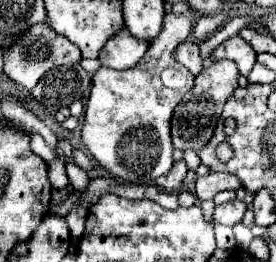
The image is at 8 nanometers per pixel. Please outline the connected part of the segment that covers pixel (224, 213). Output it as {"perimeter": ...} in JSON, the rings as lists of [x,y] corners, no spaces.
{"perimeter":[[[230,200],[230,202],[224,202],[224,204],[216,206],[214,220],[218,224],[224,224],[224,226],[234,226],[236,222],[242,220],[244,210],[246,210],[246,204],[242,200]]]}

